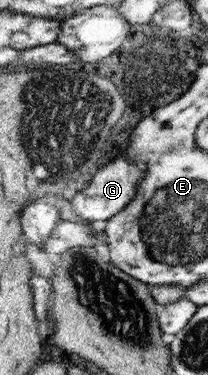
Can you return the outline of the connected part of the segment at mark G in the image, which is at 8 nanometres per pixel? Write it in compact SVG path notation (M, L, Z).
M127 151L124 152L124 156L120 156L116 162L108 164L104 170L100 168L94 174L93 180L86 189L73 195L75 212L84 220L101 224L102 226L105 225L136 200L138 190L140 190L139 184L143 181L146 173L147 164L134 162L127 156Z

